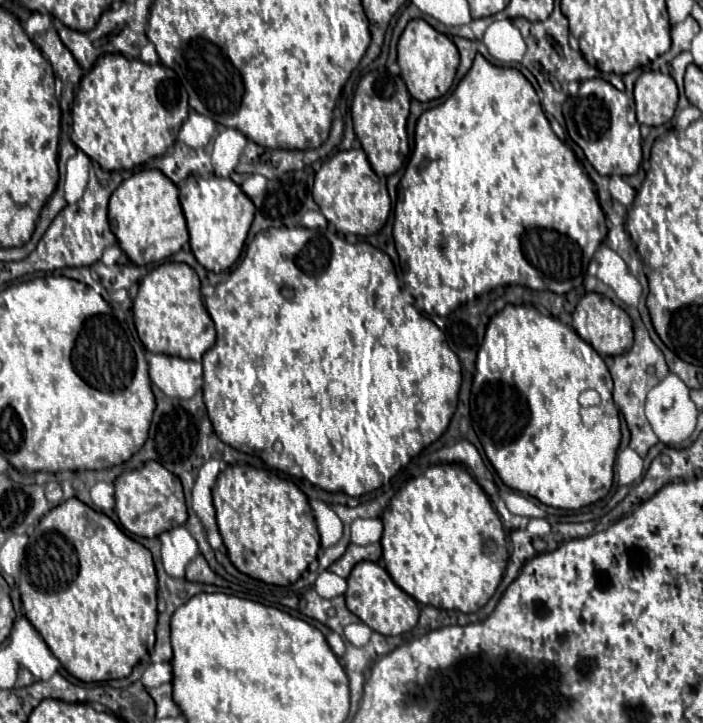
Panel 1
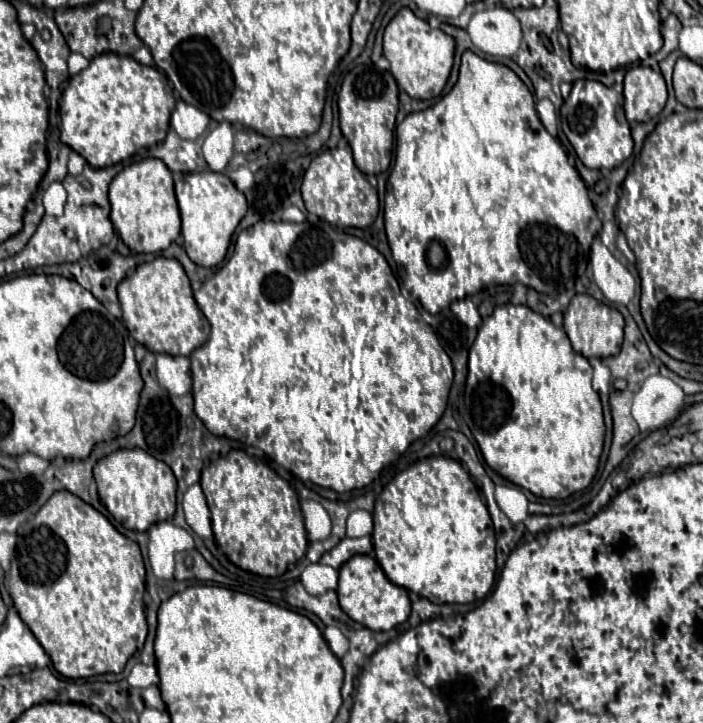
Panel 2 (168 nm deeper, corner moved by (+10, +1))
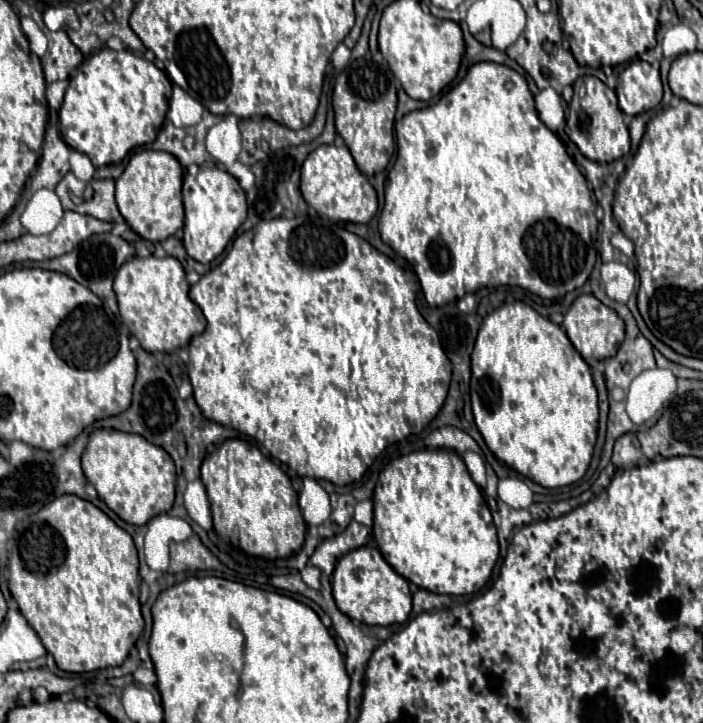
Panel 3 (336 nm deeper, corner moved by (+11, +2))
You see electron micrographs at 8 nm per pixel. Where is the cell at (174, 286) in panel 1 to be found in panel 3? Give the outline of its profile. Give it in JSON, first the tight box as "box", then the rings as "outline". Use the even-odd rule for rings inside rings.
{"box":[114,257,206,353],"outline":[[[132,257],[120,267],[114,279],[122,321],[148,353],[174,353],[206,329],[206,319],[198,305],[190,301],[188,291],[190,283],[176,257]]]}

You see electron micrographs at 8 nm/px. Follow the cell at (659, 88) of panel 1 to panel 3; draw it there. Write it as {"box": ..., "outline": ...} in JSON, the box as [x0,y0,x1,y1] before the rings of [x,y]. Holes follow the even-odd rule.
{"box":[615,61,662,115],"outline":[[[632,61],[619,77],[619,86],[615,89],[618,105],[626,115],[640,115],[644,111],[654,109],[660,101],[662,101],[662,79],[660,79],[660,71],[654,69],[650,63],[646,61]]]}

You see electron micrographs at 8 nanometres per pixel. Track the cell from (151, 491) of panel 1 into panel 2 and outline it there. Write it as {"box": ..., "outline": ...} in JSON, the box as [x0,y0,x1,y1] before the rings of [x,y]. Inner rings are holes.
{"box":[93,448,177,532],"outline":[[[119,448],[99,458],[93,466],[93,478],[101,502],[123,528],[145,532],[157,520],[171,520],[175,514],[177,480],[171,468],[141,448]]]}

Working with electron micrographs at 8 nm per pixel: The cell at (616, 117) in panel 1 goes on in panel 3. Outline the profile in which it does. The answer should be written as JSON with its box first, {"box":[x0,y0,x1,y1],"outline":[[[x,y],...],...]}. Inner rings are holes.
{"box":[566,77,630,163],"outline":[[[578,77],[574,83],[574,97],[568,105],[566,133],[578,147],[578,151],[596,163],[610,163],[624,157],[630,151],[628,127],[624,125],[624,113],[618,107],[616,93],[598,77]]]}

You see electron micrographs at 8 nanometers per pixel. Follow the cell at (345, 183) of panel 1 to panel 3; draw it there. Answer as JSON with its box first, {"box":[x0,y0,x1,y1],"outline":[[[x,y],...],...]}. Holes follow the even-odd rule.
{"box":[300,145,376,223],"outline":[[[320,145],[314,149],[304,165],[302,165],[302,183],[300,191],[304,201],[316,209],[316,213],[324,213],[334,221],[350,221],[350,223],[368,223],[376,211],[376,191],[368,183],[368,179],[358,171],[348,147],[336,145]]]}

